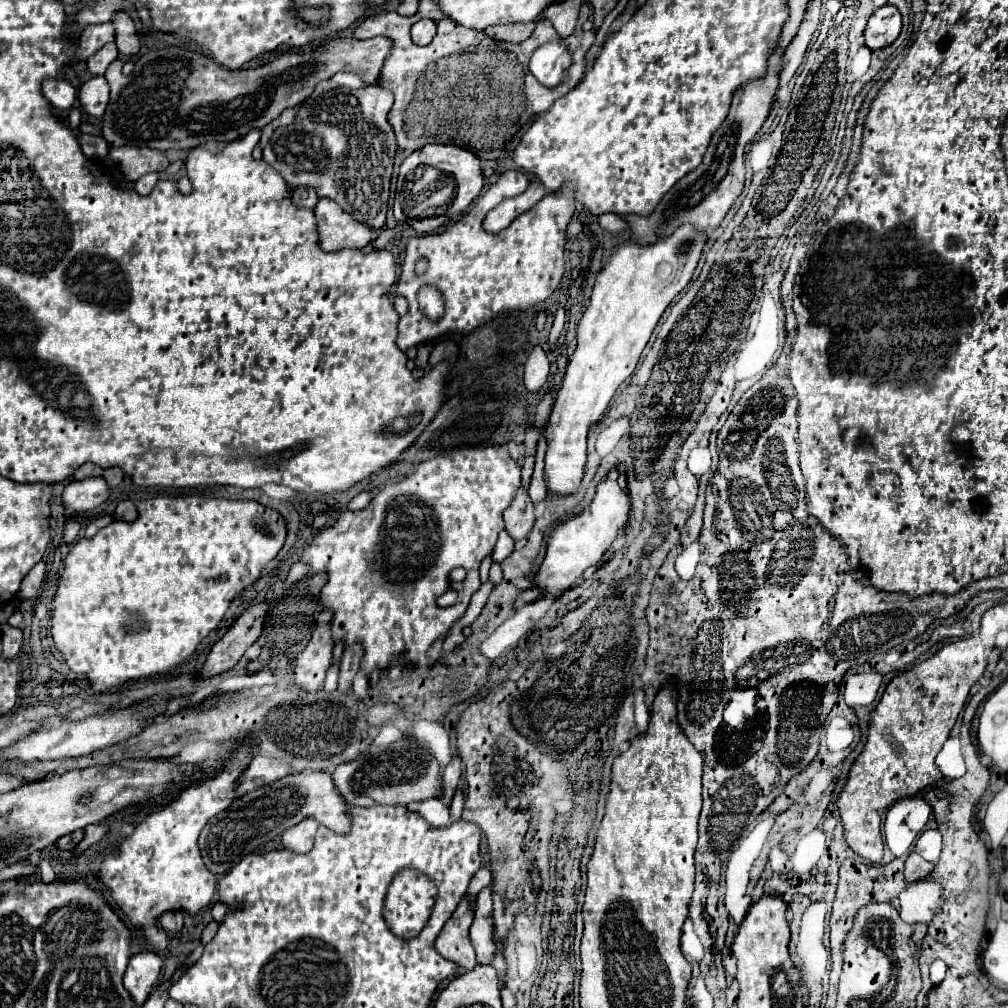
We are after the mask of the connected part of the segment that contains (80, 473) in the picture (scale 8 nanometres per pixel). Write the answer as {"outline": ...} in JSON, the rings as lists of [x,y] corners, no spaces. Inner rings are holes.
{"outline":[[[82,464],[76,472],[74,472],[74,480],[82,480],[84,476],[102,476],[102,468],[96,464]]]}

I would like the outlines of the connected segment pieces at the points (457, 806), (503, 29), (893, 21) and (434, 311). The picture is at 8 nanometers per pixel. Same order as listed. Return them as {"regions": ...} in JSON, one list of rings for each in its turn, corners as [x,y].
{"regions":[[[[458,788],[456,794],[454,794],[454,800],[452,800],[452,804],[450,804],[450,818],[452,818],[452,822],[460,820],[462,808],[464,808],[464,794],[462,794],[462,790]]],[[[528,22],[528,24],[506,24],[506,26],[488,26],[484,32],[494,38],[494,40],[502,40],[502,42],[512,42],[518,44],[522,40],[526,40],[532,32],[534,32],[536,24]]],[[[882,6],[878,8],[870,20],[868,26],[864,30],[864,38],[866,38],[866,46],[872,50],[880,50],[888,44],[892,44],[902,28],[902,16],[898,12],[896,6]]],[[[423,286],[418,294],[418,302],[421,309],[425,309],[428,317],[437,322],[444,314],[444,300],[440,291],[433,286]]]]}

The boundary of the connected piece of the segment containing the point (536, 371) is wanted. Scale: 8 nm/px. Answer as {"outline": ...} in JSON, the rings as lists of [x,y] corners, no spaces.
{"outline":[[[537,345],[532,350],[524,369],[524,384],[530,392],[537,392],[549,377],[550,362],[546,352]]]}

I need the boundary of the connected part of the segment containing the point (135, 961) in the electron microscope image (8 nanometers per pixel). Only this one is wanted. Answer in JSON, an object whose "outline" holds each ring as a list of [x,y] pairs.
{"outline":[[[140,952],[130,958],[124,974],[124,986],[136,1004],[142,1004],[150,996],[160,970],[162,960],[156,952]]]}

